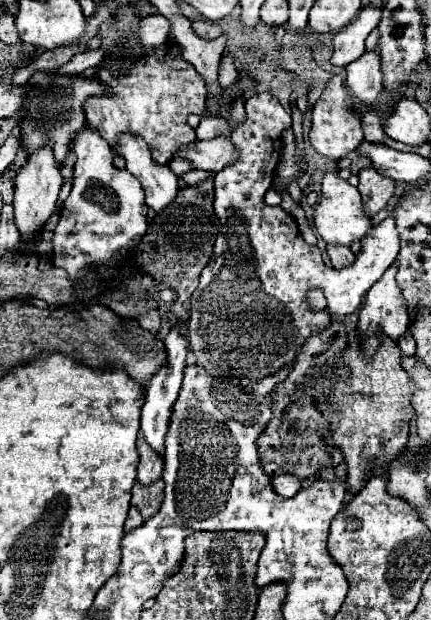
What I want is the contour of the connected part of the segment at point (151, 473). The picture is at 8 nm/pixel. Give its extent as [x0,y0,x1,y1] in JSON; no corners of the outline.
[137,438,163,486]

